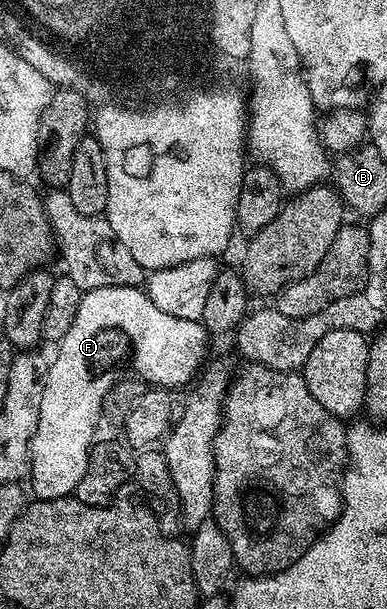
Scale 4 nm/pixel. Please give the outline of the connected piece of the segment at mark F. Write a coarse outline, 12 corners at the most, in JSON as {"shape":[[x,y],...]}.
{"shape":[[144,288],[82,292],[47,365],[27,478],[76,494],[103,399],[134,365],[176,391],[211,335]]}

